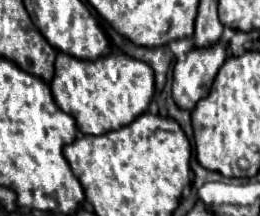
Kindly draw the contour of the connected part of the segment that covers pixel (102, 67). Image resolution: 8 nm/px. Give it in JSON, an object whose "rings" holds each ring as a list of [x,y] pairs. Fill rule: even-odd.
{"rings":[[[111,52],[97,60],[79,60],[75,56],[57,54],[55,76],[51,80],[51,92],[59,108],[71,114],[83,134],[103,134],[135,120],[143,114],[153,98],[155,80],[147,62],[135,60],[127,54]]]}

